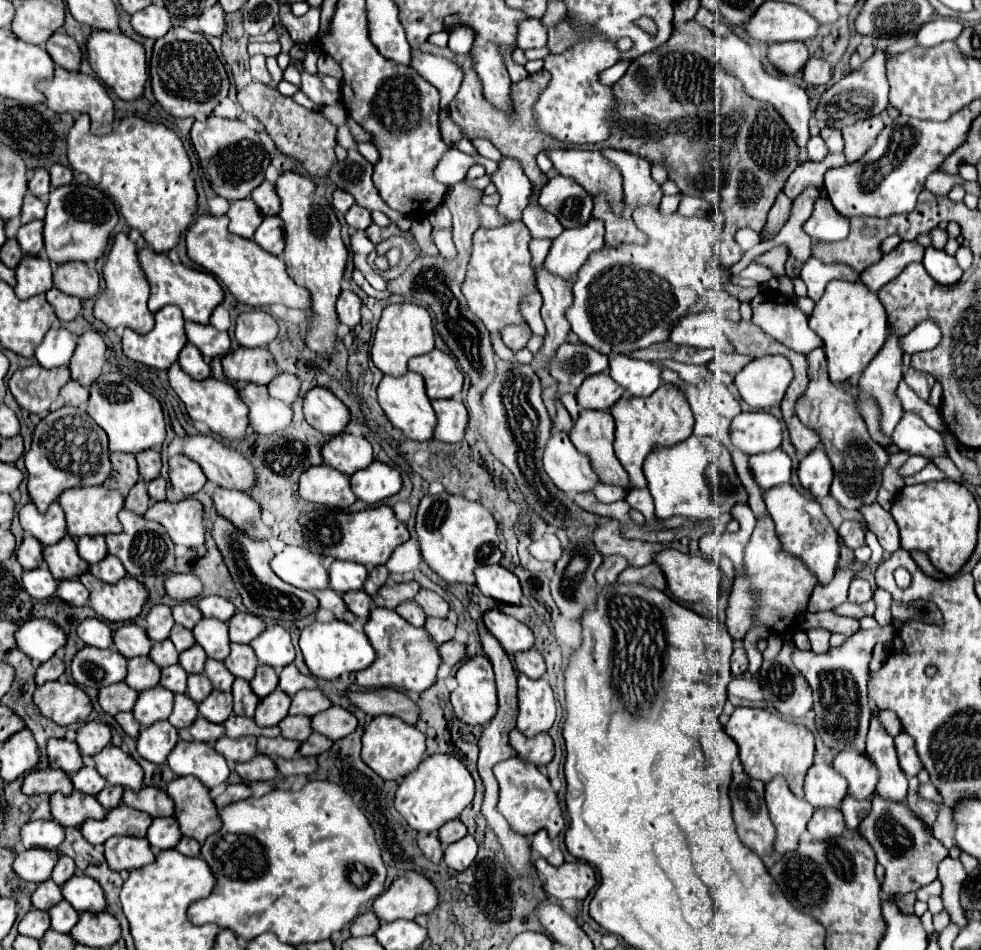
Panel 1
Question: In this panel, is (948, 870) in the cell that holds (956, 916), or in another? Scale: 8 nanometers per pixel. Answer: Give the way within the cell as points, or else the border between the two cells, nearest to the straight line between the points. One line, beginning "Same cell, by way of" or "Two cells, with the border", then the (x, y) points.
Same cell, by way of (949, 893)

